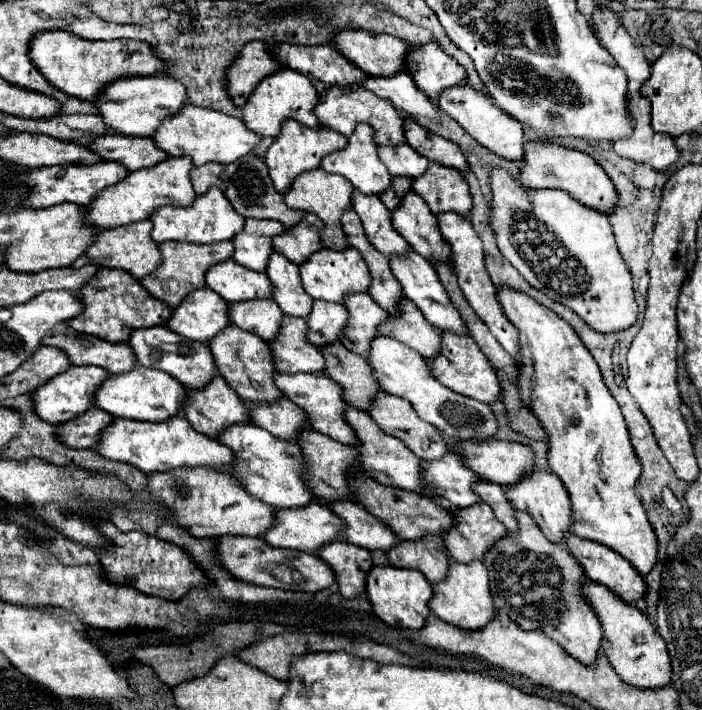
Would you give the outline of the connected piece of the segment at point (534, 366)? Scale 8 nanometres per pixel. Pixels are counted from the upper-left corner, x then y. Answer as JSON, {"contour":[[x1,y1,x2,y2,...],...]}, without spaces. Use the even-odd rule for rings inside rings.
{"contour":[[507,287,497,291,499,303,509,317,509,321,519,329,521,341,521,367,519,367,519,387,523,401,535,411,541,425,549,435,549,467,563,481,569,491,573,507,573,531,575,535,607,545,627,559,643,577,651,573,657,563,659,541,655,529,651,527,641,499,635,493,635,481,641,475,641,461,629,439,625,419,615,403,613,395,601,379,601,371,593,355,583,347,581,339,575,335,569,323,563,323,551,309,535,303,535,299,509,291]]}

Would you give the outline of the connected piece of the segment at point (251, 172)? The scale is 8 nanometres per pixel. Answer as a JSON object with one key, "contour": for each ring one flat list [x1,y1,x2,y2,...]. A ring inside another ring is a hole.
{"contour":[[253,153,229,163,229,165,221,165,221,163,207,163,203,167,195,167,191,171,191,183,197,195,205,195,211,187,217,187,225,193,225,197,231,201,231,205,235,207,235,211,239,215,247,217,255,217,255,219,275,219,279,223,283,223,283,227,295,227,297,223,301,223,305,219,303,211,295,211,289,209,283,201,283,195,275,191,271,177,269,177,269,169,265,165,263,159,255,157]]}

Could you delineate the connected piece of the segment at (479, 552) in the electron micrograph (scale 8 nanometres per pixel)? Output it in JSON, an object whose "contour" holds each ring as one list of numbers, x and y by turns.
{"contour":[[487,503,459,509,455,517,459,519,459,527,445,535,445,547,449,557,457,563,483,561,483,555,509,533]]}

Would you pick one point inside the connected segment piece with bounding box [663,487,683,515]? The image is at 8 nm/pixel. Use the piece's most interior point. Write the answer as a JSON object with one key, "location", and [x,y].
{"location":[670,501]}

